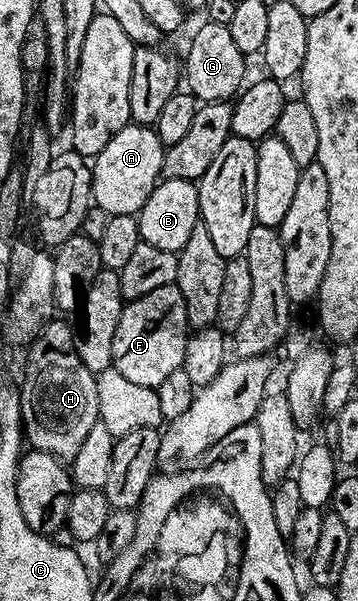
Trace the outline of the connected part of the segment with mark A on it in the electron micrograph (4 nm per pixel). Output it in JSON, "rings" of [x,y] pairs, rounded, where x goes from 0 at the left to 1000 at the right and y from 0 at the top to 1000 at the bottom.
{"rings":[[[355,206],[257,265],[254,319],[260,341],[296,356],[383,358],[402,333],[430,318],[453,296],[458,245],[441,223],[416,210]]]}

